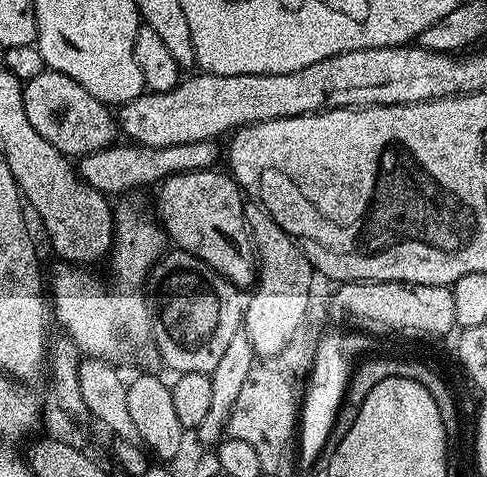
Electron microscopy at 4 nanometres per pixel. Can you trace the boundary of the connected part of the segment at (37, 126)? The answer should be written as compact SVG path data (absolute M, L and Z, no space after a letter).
M45 69L24 83L23 105L30 125L43 140L71 159L80 159L90 152L111 146L118 137L118 123L111 108L72 77Z

